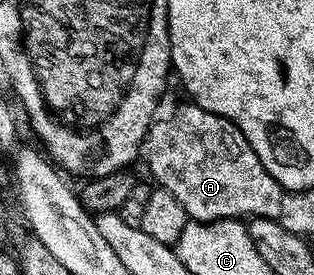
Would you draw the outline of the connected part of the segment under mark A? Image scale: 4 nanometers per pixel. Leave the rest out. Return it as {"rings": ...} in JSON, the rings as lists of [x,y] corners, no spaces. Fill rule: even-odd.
{"rings":[[[187,104],[171,118],[155,121],[144,143],[144,158],[161,189],[172,192],[184,212],[196,222],[222,218],[249,220],[280,216],[282,185],[252,152],[242,129],[202,106]]]}

